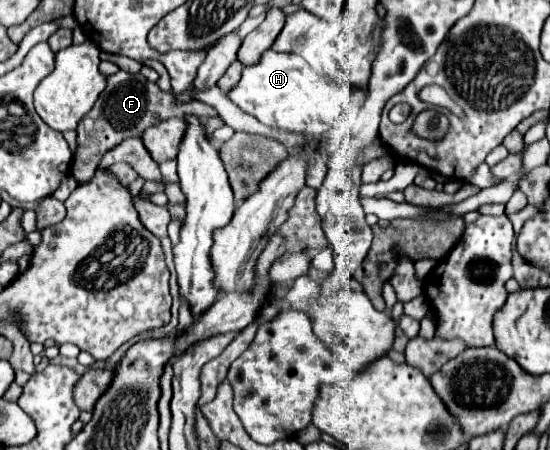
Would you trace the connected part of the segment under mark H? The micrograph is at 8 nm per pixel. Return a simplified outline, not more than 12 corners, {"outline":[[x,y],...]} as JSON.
{"outline":[[266,50],[228,98],[266,126],[322,134],[366,86]]}

